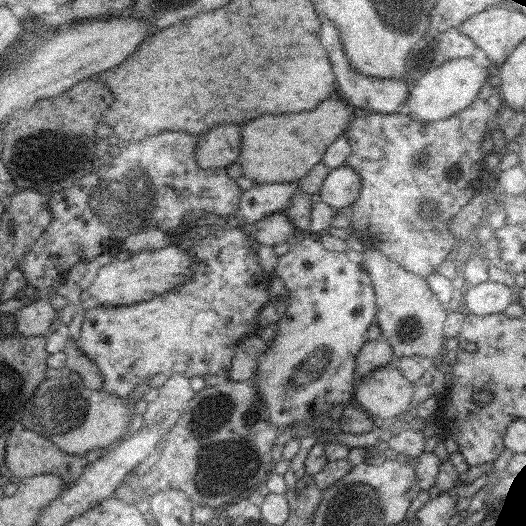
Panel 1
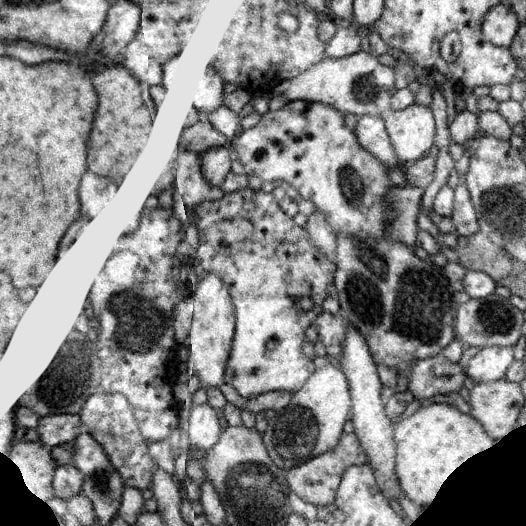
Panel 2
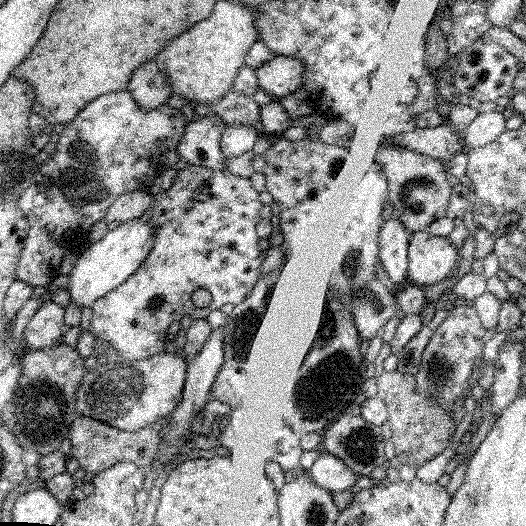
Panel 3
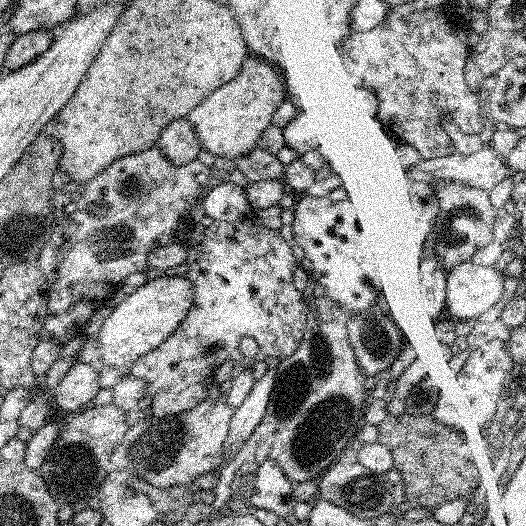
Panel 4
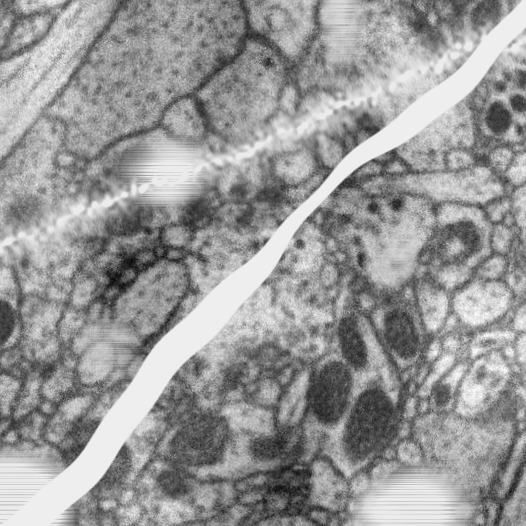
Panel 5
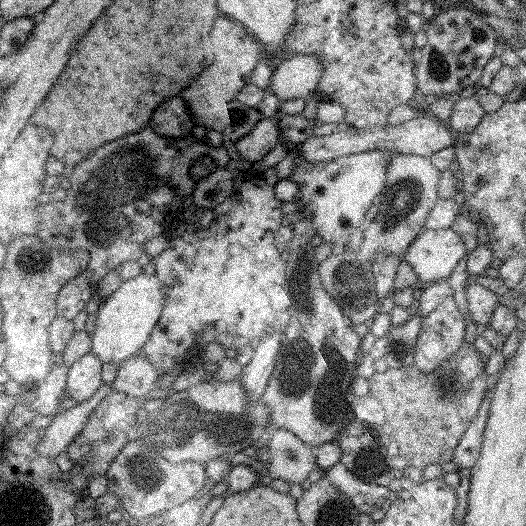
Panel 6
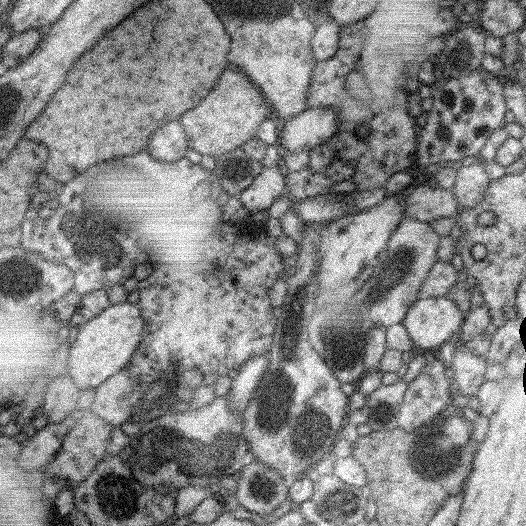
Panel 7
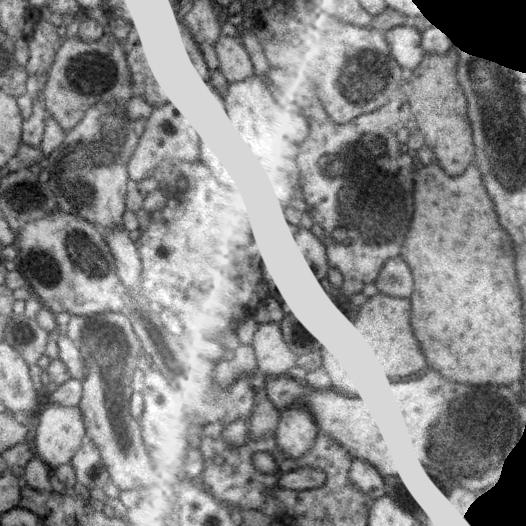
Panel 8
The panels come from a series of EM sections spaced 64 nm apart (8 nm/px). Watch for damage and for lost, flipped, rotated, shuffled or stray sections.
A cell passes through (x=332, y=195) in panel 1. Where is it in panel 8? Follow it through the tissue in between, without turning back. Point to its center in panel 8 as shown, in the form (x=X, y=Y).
(x=295, y=433)

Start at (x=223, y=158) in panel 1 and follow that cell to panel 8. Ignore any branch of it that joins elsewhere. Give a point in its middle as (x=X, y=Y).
(x=394, y=279)

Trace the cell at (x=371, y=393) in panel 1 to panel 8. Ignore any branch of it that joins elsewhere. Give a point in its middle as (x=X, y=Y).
(x=59, y=432)

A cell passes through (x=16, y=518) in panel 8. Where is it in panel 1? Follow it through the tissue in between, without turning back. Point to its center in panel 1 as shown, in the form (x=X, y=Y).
(x=525, y=436)

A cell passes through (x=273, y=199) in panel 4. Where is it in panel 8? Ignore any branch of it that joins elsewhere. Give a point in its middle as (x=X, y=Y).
(x=271, y=356)

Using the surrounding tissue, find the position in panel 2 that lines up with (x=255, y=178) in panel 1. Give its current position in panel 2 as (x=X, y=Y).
(x=165, y=192)

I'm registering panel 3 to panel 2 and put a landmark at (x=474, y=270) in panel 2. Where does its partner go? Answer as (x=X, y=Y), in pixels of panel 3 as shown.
(x=384, y=398)

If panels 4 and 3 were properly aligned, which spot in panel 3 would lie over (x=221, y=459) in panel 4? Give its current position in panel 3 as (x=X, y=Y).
(x=188, y=401)

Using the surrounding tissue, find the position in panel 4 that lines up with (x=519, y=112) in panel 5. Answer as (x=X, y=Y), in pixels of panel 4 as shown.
(x=522, y=98)

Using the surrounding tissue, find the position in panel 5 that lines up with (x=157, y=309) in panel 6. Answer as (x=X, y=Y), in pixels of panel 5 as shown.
(x=172, y=299)

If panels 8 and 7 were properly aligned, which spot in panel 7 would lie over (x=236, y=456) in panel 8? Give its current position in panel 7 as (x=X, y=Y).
(x=367, y=154)

